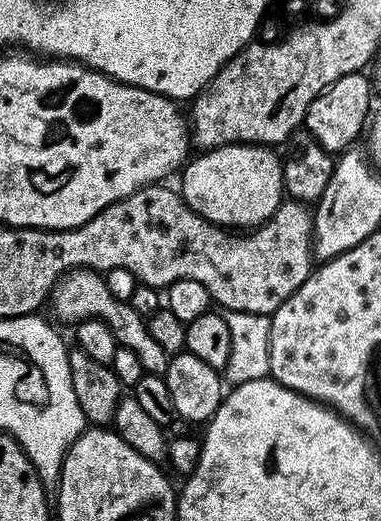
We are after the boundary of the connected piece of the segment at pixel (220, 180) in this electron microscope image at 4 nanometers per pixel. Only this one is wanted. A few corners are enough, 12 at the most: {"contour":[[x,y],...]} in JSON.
{"contour":[[197,153],[178,193],[214,226],[263,226],[286,198],[281,155]]}

